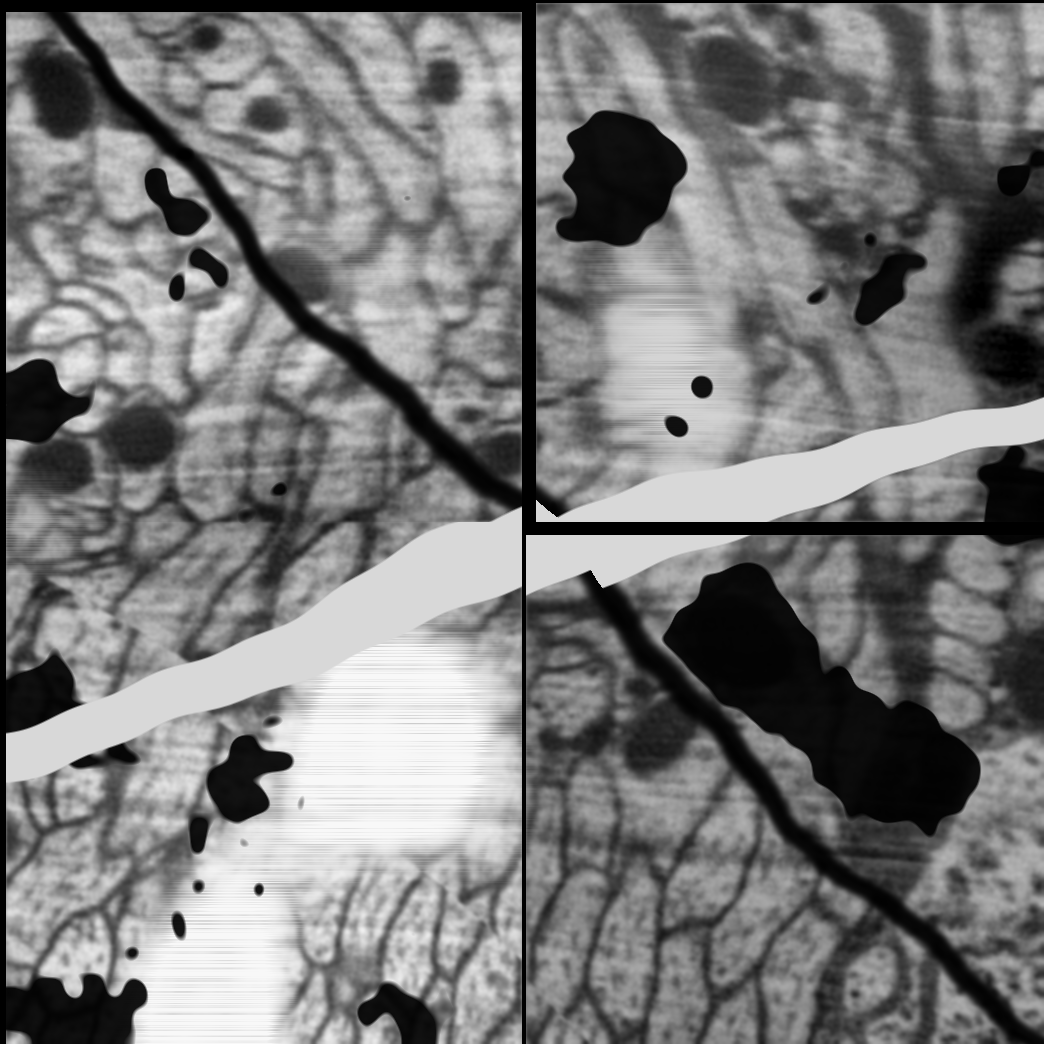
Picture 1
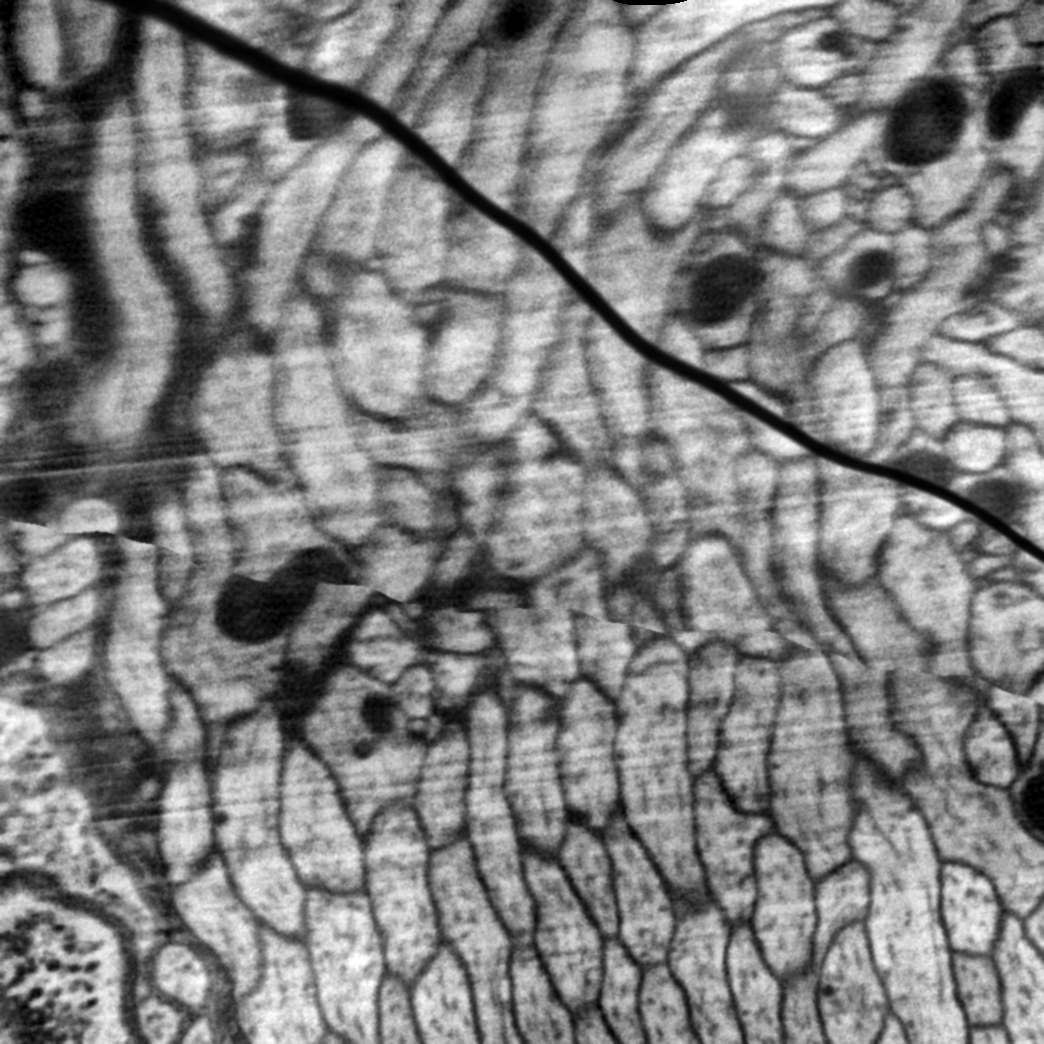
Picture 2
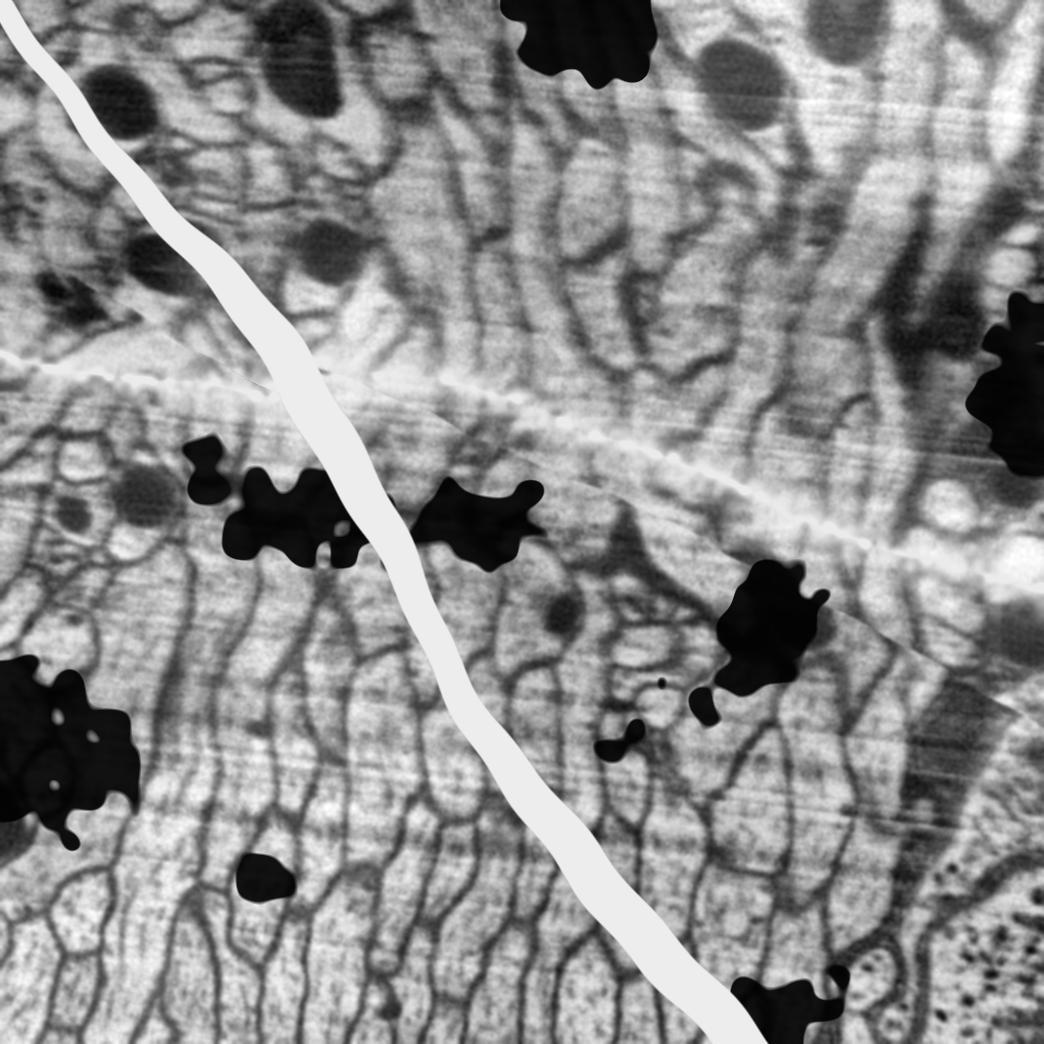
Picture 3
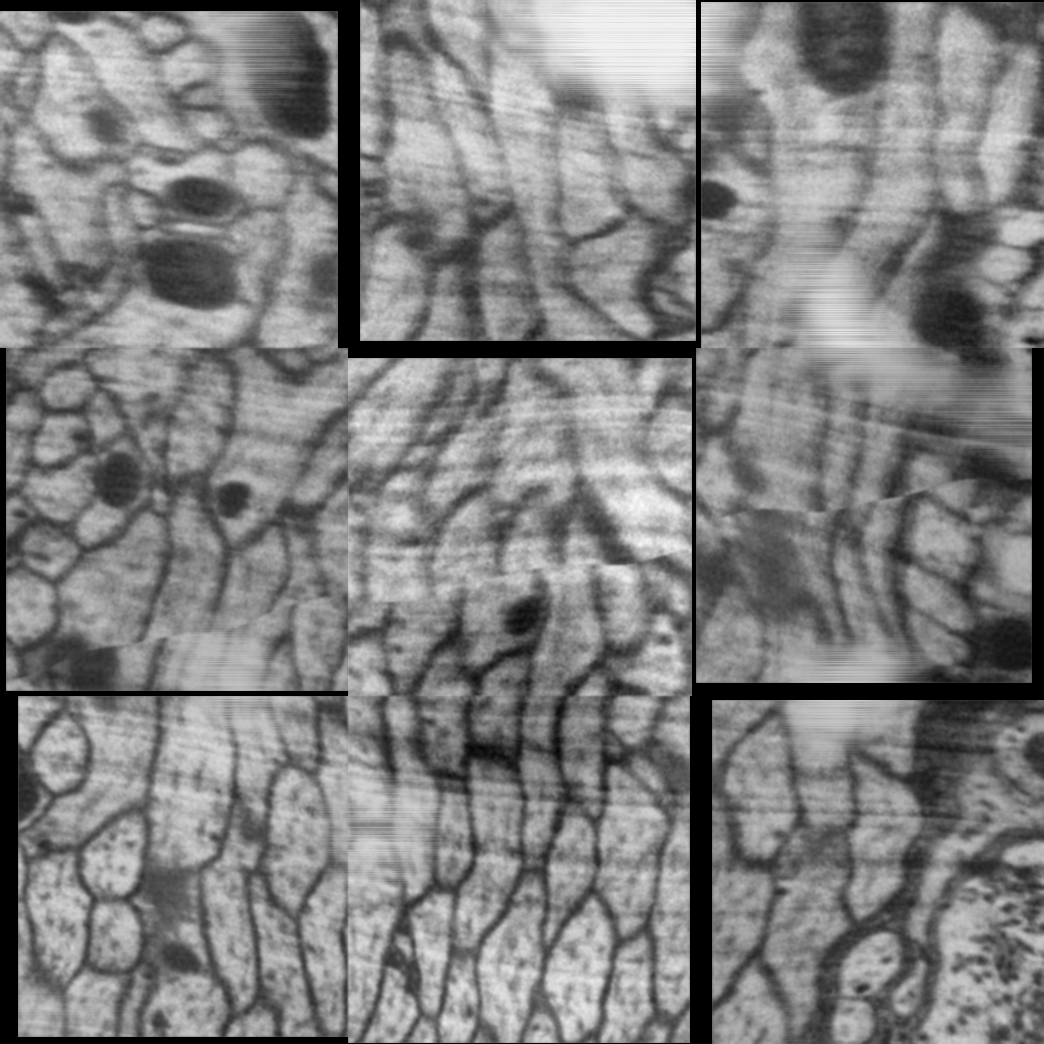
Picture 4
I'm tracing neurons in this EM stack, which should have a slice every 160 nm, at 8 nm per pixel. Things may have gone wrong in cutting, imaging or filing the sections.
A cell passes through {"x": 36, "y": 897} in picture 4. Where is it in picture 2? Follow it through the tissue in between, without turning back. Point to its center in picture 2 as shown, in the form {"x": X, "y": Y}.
{"x": 1042, "y": 1038}

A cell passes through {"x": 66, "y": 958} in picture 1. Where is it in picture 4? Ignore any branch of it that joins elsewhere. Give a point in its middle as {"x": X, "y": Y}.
{"x": 112, "y": 866}

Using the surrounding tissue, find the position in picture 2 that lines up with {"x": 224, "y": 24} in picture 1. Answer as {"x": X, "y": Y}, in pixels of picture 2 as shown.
{"x": 811, "y": 26}

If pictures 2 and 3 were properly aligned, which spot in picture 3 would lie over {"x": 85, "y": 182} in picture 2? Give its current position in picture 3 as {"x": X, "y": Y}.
{"x": 982, "y": 168}

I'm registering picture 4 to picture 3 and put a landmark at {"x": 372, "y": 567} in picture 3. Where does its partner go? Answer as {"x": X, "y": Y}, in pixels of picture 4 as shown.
{"x": 341, "y": 556}

